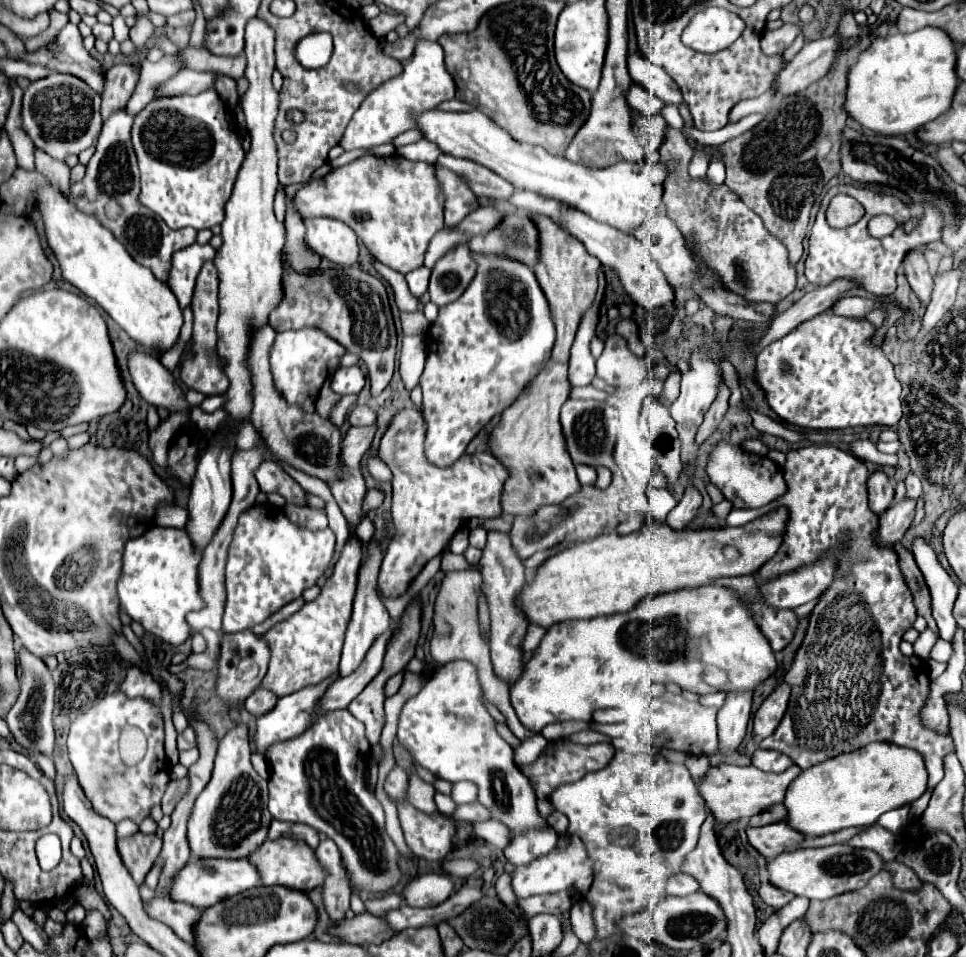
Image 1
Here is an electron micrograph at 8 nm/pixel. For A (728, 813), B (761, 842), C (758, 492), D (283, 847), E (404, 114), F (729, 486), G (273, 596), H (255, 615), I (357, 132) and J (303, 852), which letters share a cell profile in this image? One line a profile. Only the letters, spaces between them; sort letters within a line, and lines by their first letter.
A
B
C F
D J
E I
G H

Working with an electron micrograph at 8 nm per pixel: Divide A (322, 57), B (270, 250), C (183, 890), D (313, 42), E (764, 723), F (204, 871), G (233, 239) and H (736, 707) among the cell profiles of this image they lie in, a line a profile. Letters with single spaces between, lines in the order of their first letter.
A D
B G
C F
E
H

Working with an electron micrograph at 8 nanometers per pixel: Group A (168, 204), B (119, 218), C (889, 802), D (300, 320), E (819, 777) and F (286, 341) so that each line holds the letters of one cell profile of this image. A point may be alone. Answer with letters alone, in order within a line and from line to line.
A
B
C E
D
F

